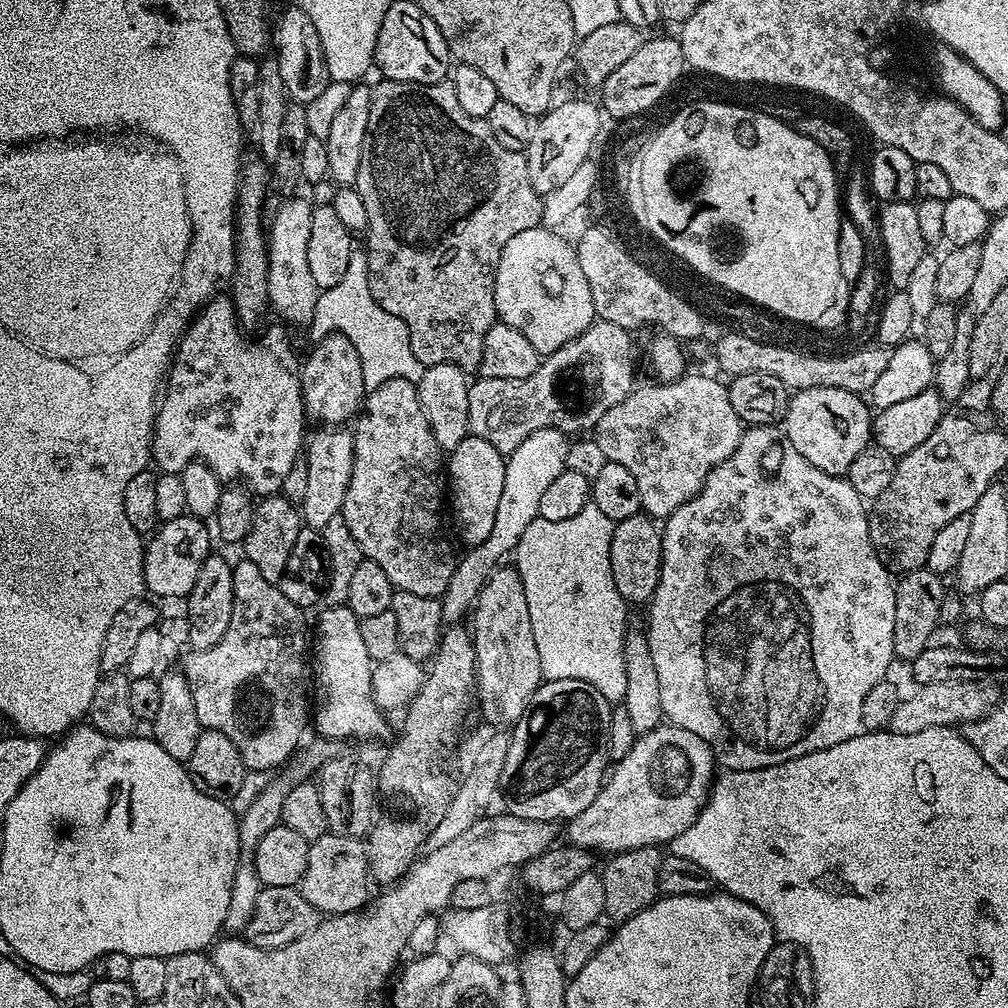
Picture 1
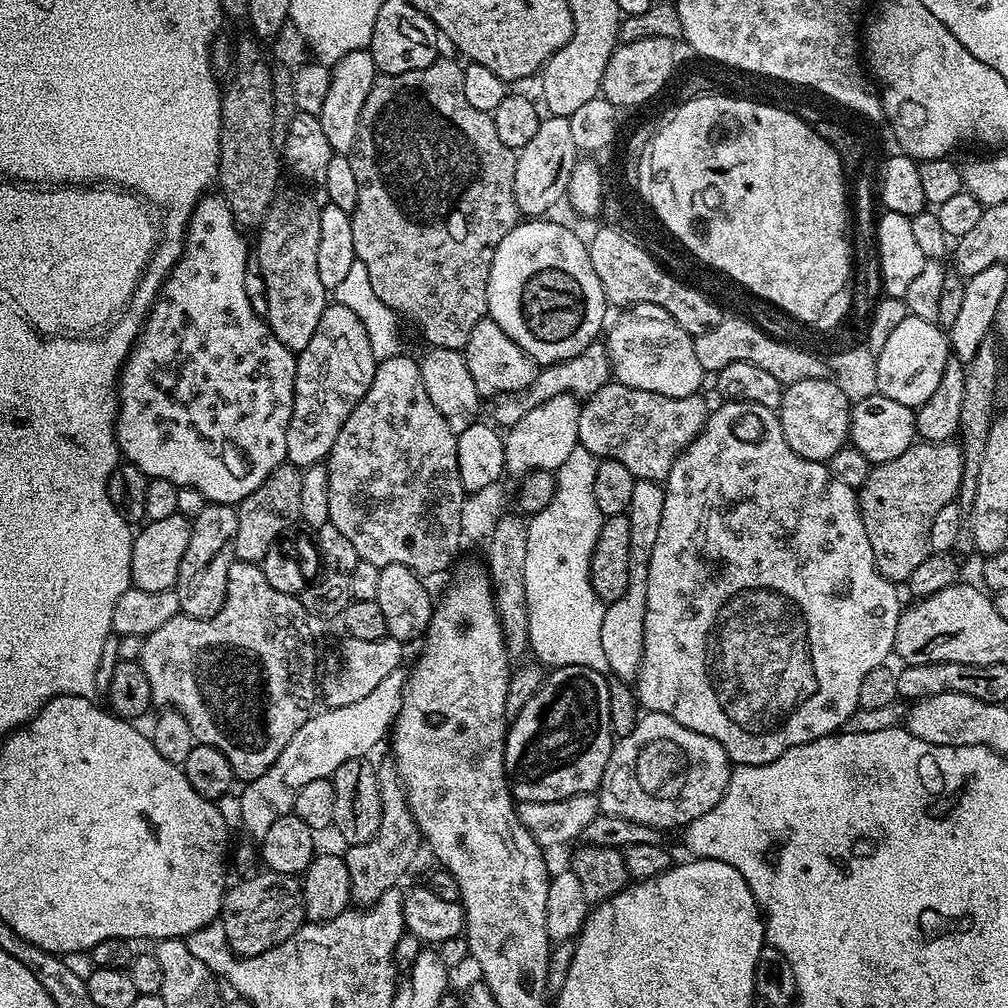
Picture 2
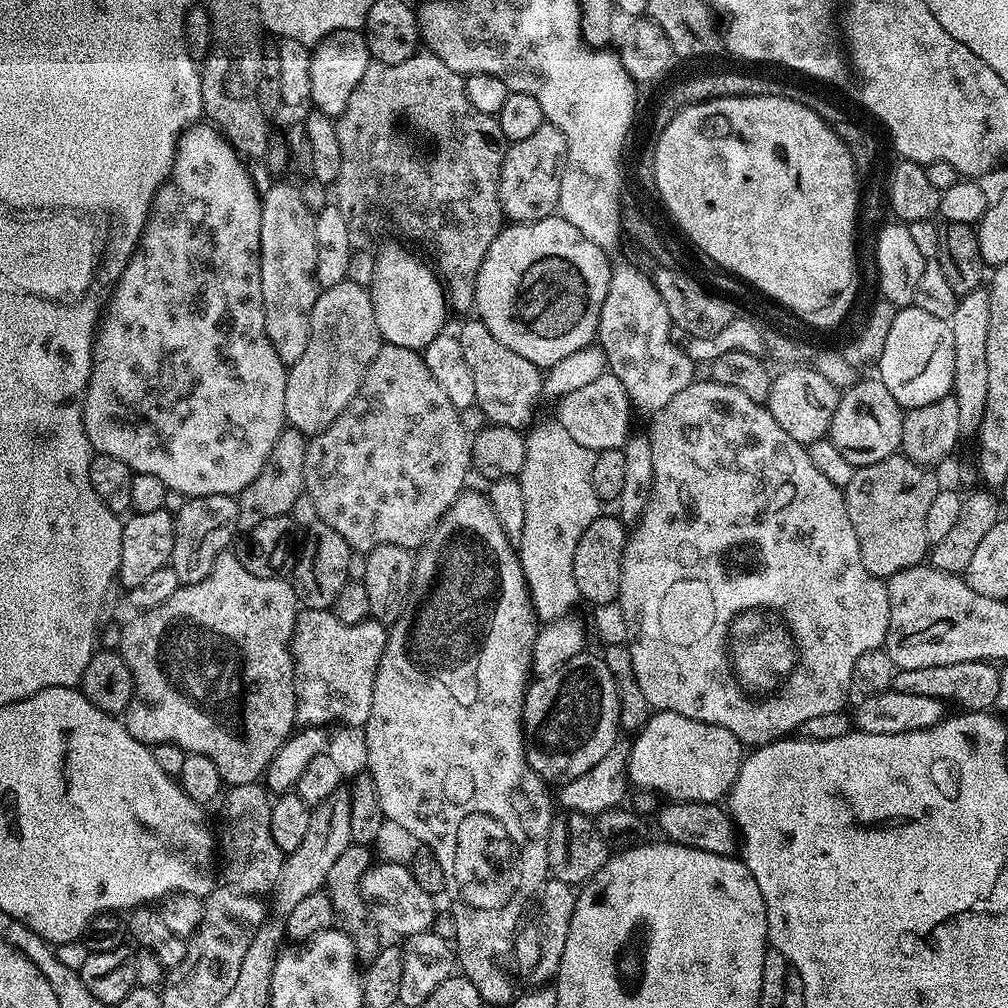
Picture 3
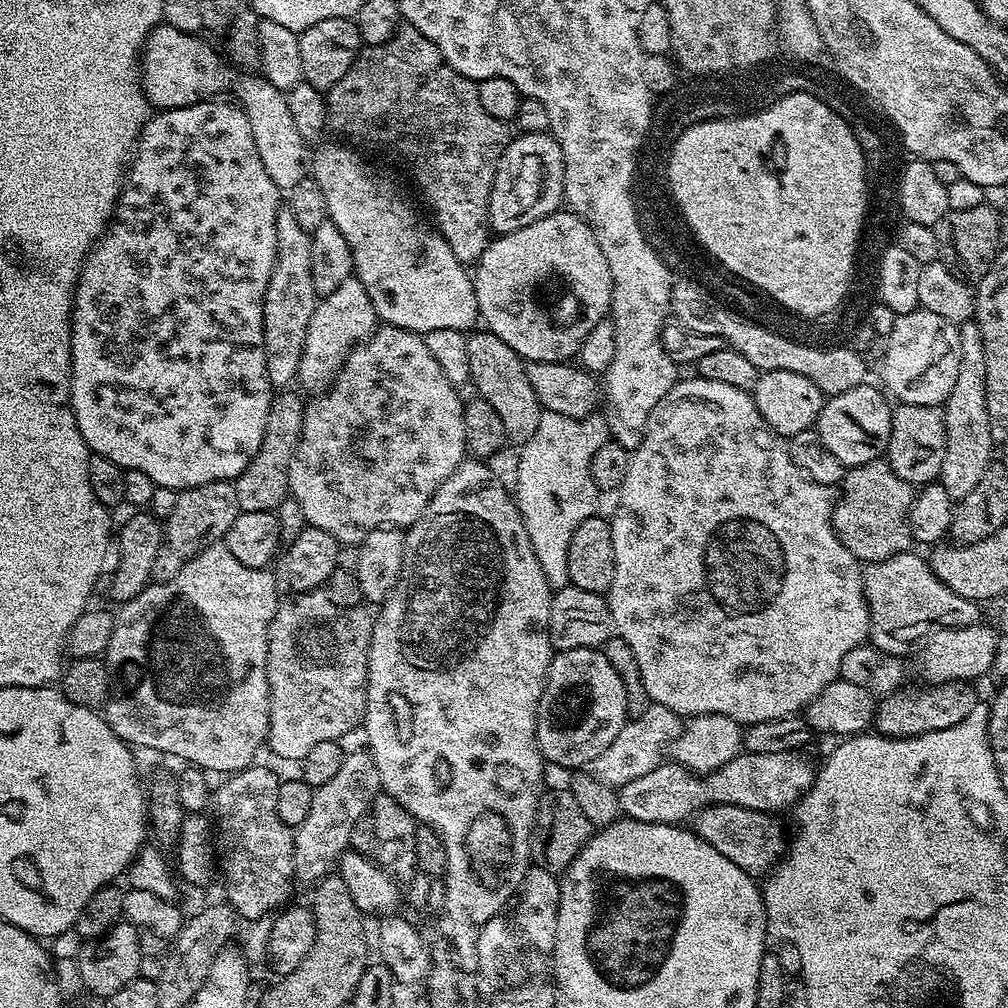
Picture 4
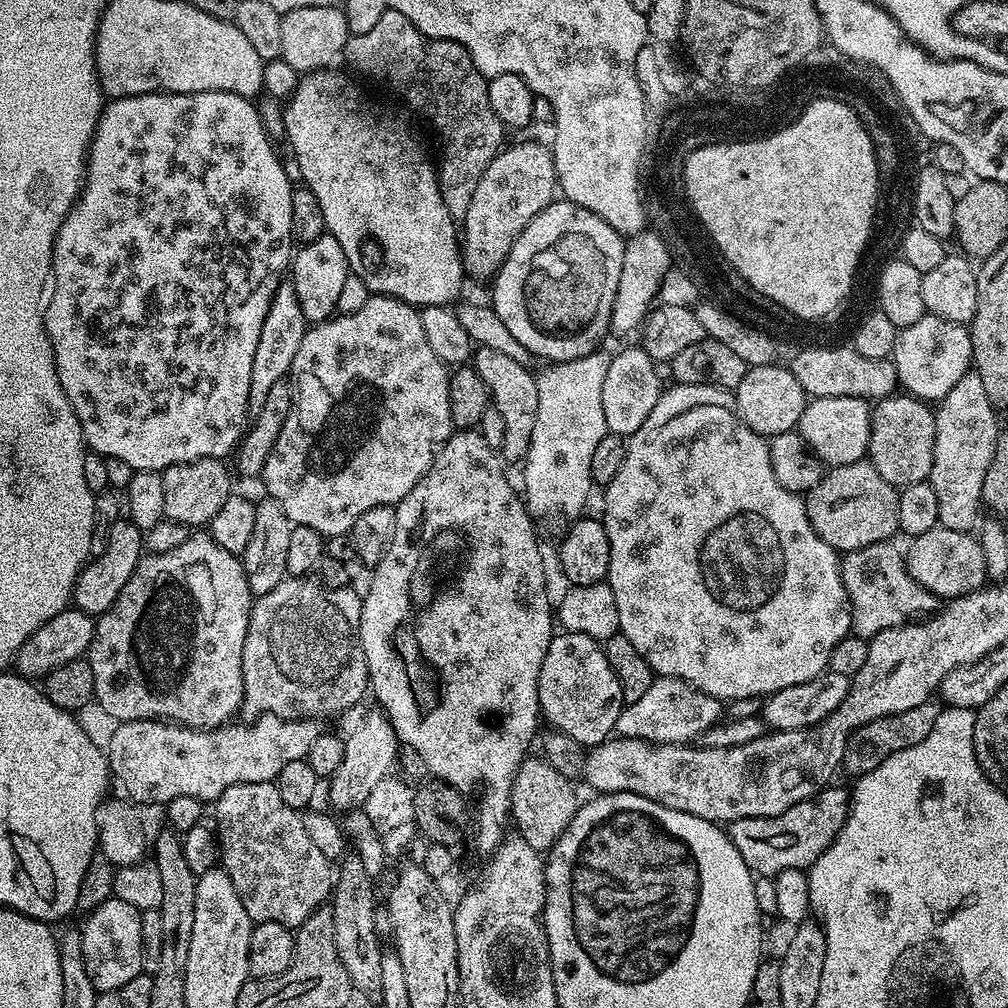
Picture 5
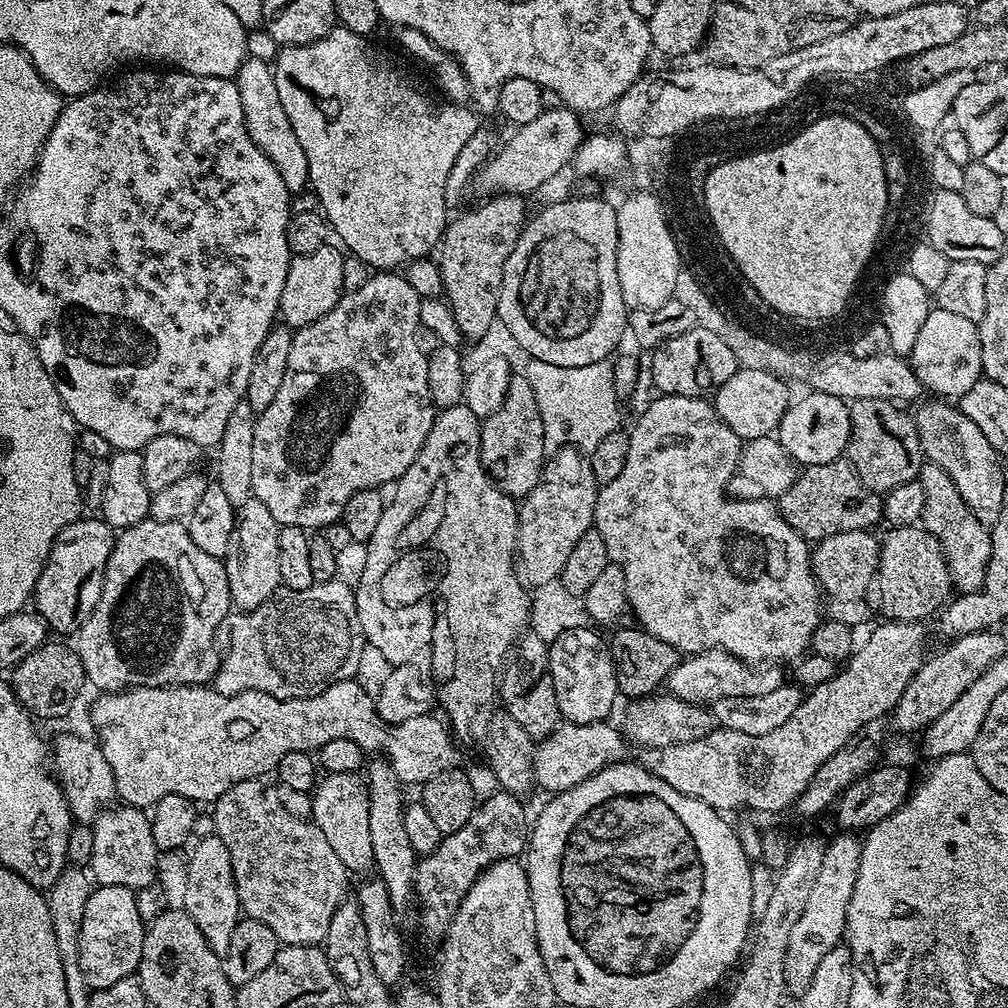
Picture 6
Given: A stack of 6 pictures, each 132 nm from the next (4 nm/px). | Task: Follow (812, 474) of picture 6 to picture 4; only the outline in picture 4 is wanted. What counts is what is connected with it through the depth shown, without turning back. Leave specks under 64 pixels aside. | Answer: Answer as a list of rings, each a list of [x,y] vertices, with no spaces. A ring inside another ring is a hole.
[[[887,459],[857,464],[845,471],[838,485],[838,495],[832,509],[832,525],[836,537],[864,564],[882,562],[899,552],[907,552],[914,541],[910,534],[908,515],[914,495],[913,485],[907,484],[888,465]]]

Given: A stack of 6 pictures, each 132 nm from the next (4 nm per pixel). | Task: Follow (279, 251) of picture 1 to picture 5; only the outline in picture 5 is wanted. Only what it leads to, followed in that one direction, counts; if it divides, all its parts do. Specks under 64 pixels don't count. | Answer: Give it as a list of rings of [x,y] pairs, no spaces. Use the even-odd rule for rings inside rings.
[[[281,282],[278,290],[274,290],[270,310],[266,310],[266,322],[262,322],[258,350],[254,350],[254,367],[250,369],[249,415],[256,415],[262,410],[267,391],[274,386],[274,382],[285,379],[291,373],[294,354],[298,354],[298,346],[302,346],[302,338],[309,327],[309,321],[302,314],[302,306],[298,306],[298,294],[294,294],[294,286],[291,282]]]

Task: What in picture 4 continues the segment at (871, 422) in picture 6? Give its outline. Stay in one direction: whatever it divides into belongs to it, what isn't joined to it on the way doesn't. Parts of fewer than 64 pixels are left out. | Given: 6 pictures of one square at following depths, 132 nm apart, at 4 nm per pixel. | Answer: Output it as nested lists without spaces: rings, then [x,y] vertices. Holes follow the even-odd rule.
[[[897,403],[892,410],[890,442],[886,459],[898,478],[913,486],[931,484],[942,470],[942,458],[946,450],[946,422],[940,406],[914,406]]]

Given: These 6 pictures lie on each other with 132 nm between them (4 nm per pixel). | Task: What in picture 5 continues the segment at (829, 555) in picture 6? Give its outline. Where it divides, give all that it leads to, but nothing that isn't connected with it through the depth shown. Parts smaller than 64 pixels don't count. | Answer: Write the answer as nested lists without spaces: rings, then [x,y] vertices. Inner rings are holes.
[[[885,542],[862,546],[853,552],[843,553],[840,562],[842,582],[846,586],[848,601],[852,604],[851,635],[866,641],[882,630],[896,628],[900,624],[916,624],[927,620],[938,611],[938,598],[926,586],[910,578],[905,557],[895,548],[895,543]]]

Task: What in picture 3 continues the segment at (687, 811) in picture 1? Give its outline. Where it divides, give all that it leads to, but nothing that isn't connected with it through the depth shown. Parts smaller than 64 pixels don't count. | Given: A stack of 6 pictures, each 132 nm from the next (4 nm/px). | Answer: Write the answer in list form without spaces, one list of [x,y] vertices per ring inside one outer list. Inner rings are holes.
[[[653,711],[628,752],[628,779],[637,789],[681,804],[714,804],[732,791],[746,755],[745,745],[724,726],[686,718],[677,712]]]

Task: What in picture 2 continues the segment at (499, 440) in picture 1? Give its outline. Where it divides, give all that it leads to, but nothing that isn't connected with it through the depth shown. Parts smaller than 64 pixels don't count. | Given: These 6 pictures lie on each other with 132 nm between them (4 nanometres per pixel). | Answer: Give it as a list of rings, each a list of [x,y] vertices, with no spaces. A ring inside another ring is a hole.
[[[600,342],[591,344],[586,346],[586,350],[582,350],[582,354],[574,358],[541,367],[536,373],[534,382],[526,390],[495,397],[493,404],[496,405],[492,408],[493,414],[496,415],[495,423],[504,424],[503,426],[516,424],[527,411],[534,409],[536,404],[544,403],[555,395],[570,394],[577,398],[587,398],[594,395],[604,384],[609,383],[609,380],[610,365],[607,347]]]

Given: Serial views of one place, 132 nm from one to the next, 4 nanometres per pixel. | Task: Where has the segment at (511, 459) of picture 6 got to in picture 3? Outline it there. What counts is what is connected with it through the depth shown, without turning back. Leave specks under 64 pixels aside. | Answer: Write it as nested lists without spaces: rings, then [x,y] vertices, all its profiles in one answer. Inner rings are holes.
[[[471,318],[458,329],[462,342],[462,354],[470,374],[474,374],[475,407],[485,416],[489,425],[524,430],[529,427],[532,415],[536,412],[536,403],[542,400],[542,372],[535,364],[526,362],[522,354],[502,346],[484,323],[478,318]]]

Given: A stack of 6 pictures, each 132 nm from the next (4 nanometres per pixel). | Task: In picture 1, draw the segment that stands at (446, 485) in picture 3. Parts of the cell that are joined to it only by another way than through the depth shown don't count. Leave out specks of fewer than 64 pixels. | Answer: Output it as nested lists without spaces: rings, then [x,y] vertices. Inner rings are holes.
[[[390,378],[390,382],[382,382],[382,386],[371,389],[365,395],[363,405],[358,415],[355,417],[354,425],[351,429],[354,438],[354,468],[350,474],[350,486],[346,486],[346,498],[344,499],[343,518],[346,526],[350,526],[350,534],[354,534],[354,542],[358,542],[361,557],[365,560],[378,562],[382,566],[382,571],[386,573],[386,578],[390,578],[393,589],[409,592],[410,594],[422,594],[423,596],[443,596],[447,586],[450,585],[451,575],[457,566],[457,553],[452,553],[452,544],[444,537],[444,516],[446,512],[446,456],[434,442],[434,434],[428,425],[426,414],[422,410],[422,402],[416,393],[416,384],[406,378]]]

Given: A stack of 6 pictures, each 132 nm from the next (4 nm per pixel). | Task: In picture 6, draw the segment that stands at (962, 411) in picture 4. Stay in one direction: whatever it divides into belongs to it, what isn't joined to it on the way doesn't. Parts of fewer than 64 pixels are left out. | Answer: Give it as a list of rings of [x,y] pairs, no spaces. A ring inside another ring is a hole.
[[[929,462],[921,464],[918,479],[922,482],[922,490],[926,490],[926,510],[922,510],[922,526],[930,534],[934,534],[934,538],[938,538],[955,591],[960,594],[976,592],[986,578],[986,566],[992,557],[991,531],[971,513],[958,492],[958,486],[938,465]]]

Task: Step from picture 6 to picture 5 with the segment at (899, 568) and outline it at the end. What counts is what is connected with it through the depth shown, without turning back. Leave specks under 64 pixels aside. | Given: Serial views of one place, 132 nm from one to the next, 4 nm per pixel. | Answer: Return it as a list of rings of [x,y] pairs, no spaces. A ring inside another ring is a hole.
[[[939,526],[926,530],[926,534],[915,537],[906,548],[906,563],[910,578],[926,590],[930,590],[941,601],[957,600],[985,587],[987,568],[979,539],[972,532],[959,532]]]

